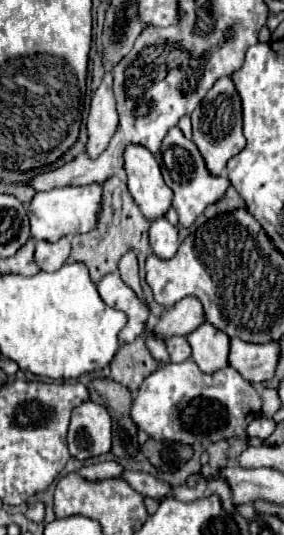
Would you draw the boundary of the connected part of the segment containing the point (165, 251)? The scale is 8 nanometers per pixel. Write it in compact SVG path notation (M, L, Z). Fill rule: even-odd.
M165 216L157 218L149 230L149 242L153 254L159 258L173 258L179 248L179 230Z

